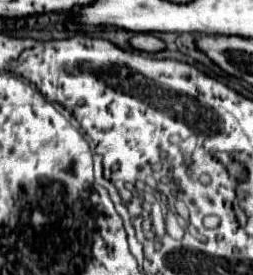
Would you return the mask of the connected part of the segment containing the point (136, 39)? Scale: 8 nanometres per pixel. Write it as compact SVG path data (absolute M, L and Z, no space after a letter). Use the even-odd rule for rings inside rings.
M134 34L130 38L130 44L136 48L136 50L142 50L142 52L160 52L160 50L166 50L166 44L152 36L152 34Z

